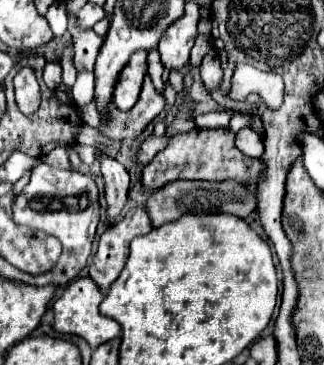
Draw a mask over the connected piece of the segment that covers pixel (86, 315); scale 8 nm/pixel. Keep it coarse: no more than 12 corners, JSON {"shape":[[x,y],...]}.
{"shape":[[89,277],[53,303],[53,329],[95,349],[121,325],[99,313],[103,291]]}

